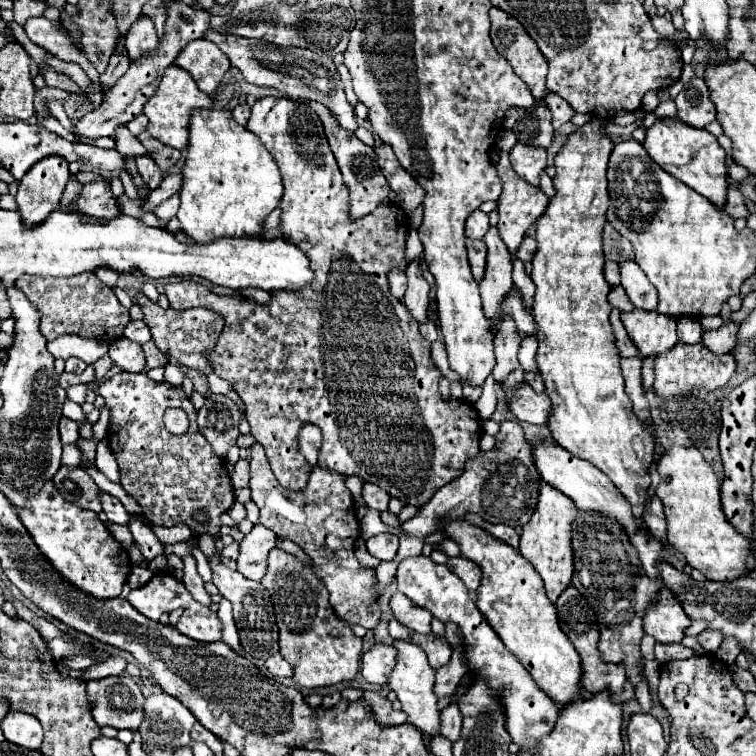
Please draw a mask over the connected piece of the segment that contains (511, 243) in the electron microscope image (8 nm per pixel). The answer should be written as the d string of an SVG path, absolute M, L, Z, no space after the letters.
M504 129L498 139L496 139L496 145L500 147L500 161L496 163L496 171L500 175L500 179L504 181L504 191L498 199L498 215L500 215L500 221L498 221L498 231L500 231L500 237L502 241L506 243L508 251L514 255L518 245L522 243L524 239L524 233L528 231L530 225L534 225L538 221L538 217L544 213L544 209L548 207L548 197L544 195L544 191L540 187L530 187L530 183L526 183L524 179L520 179L516 175L516 171L510 167L510 161L508 161L508 151L514 147L516 143L516 135L512 129Z

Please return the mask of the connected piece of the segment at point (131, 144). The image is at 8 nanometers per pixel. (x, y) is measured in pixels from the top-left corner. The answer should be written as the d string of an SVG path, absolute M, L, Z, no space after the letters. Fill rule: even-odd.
M120 125L116 129L118 139L116 139L116 149L120 151L120 155L130 155L130 157L138 157L138 155L148 155L146 147L142 147L142 143L132 137L132 133L126 129L126 125Z

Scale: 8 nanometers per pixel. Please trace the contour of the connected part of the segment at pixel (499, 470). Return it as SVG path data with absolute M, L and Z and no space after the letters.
M504 421L500 425L500 431L496 435L496 447L492 451L482 451L476 457L472 457L466 463L464 473L454 479L452 483L444 485L442 489L436 491L432 501L418 511L416 517L406 521L402 525L404 535L400 537L400 549L396 553L394 561L380 563L376 567L376 577L378 577L378 591L384 591L386 585L394 579L396 567L402 559L414 557L422 553L424 547L424 537L434 533L440 527L438 519L458 519L462 517L464 511L480 515L484 521L496 525L512 525L512 527L522 527L530 521L530 515L538 503L538 487L540 487L540 475L534 467L532 451L530 445L524 437L524 431L518 421Z

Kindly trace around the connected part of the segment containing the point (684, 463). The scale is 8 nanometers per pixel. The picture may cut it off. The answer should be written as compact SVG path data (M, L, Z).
M678 447L664 451L658 459L656 471L660 473L660 483L656 487L656 497L664 503L664 513L668 521L668 541L686 555L688 563L694 569L700 569L710 581L734 581L746 573L746 557L748 557L748 539L734 531L734 527L726 521L720 507L720 481L714 469L706 463L702 453L696 447Z

